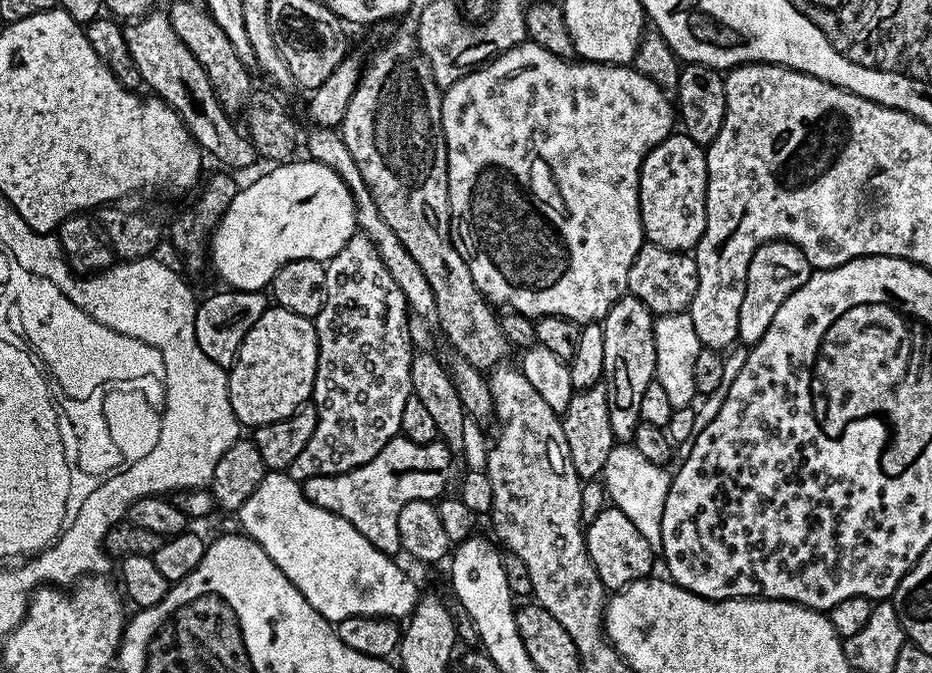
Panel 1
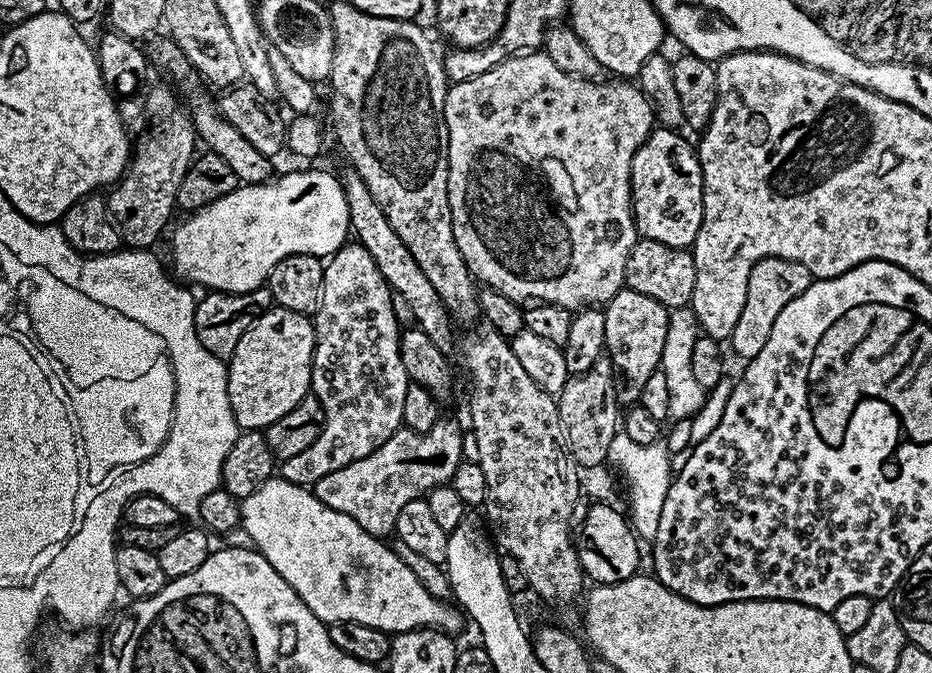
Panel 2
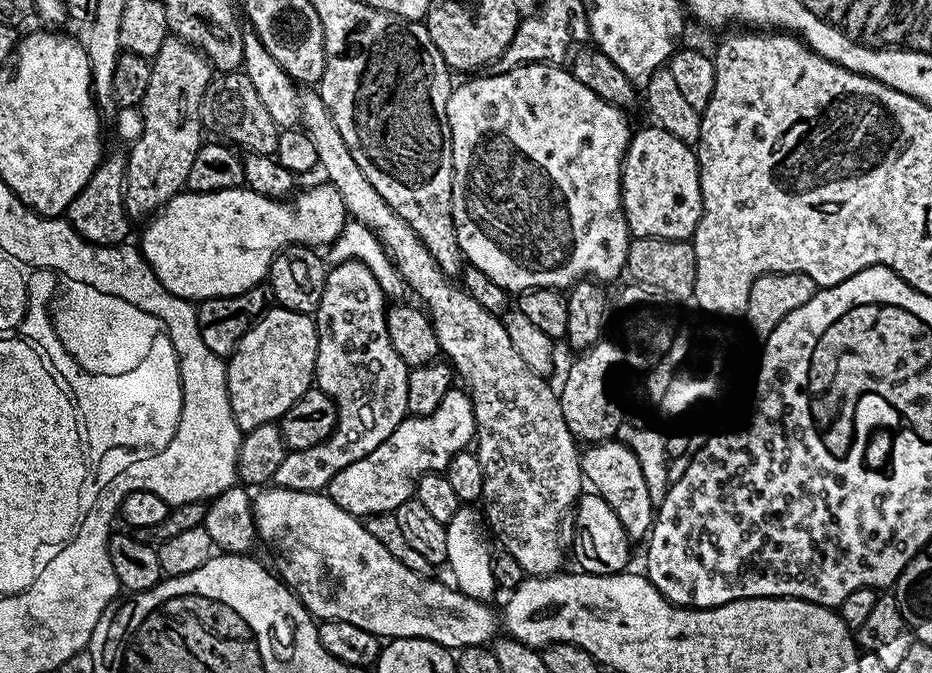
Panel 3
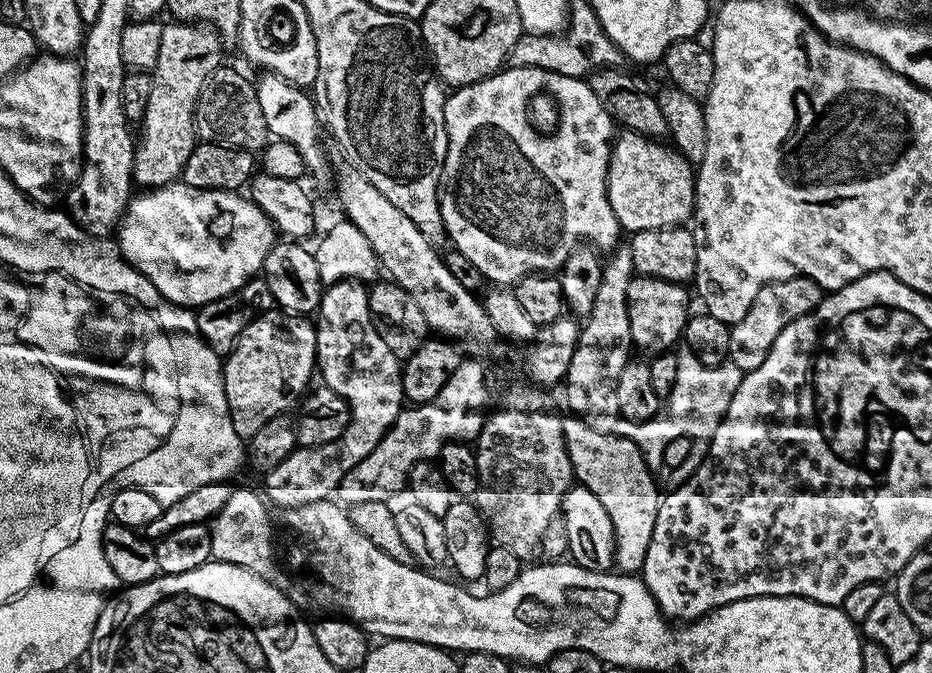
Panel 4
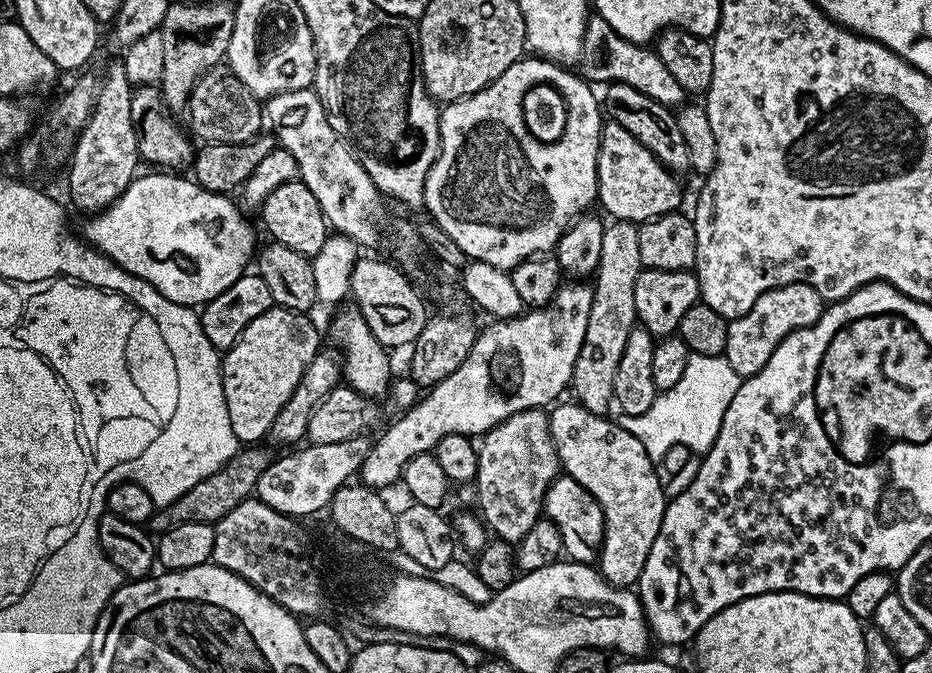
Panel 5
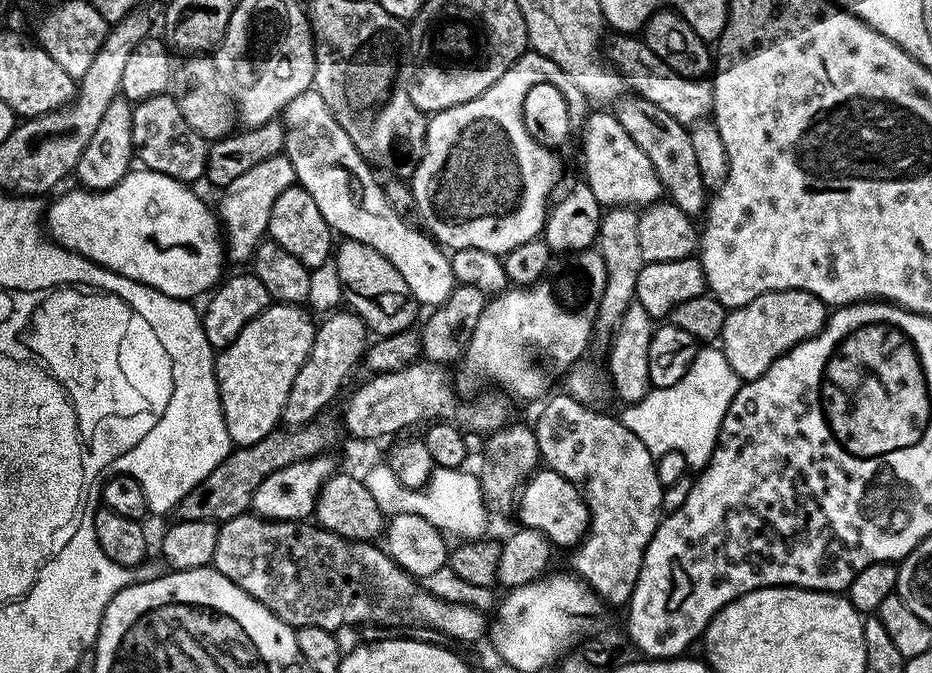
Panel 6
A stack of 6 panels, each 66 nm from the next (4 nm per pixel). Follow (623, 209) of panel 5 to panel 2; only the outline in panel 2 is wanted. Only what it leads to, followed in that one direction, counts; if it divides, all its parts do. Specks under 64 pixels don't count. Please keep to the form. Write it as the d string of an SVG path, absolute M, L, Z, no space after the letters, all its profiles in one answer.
M663 126L657 127L648 136L648 141L634 154L632 163L632 217L636 231L643 239L663 242L666 246L691 249L698 238L698 230L704 217L704 179L699 151L680 136L679 131Z

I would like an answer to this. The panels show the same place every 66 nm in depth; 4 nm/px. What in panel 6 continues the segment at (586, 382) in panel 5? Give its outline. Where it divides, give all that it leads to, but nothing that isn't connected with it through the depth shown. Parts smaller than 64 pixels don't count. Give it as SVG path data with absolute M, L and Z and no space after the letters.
M617 206L607 209L600 217L600 233L596 236L595 251L602 254L602 262L606 266L606 288L602 290L602 300L598 302L598 312L592 335L595 347L607 349L612 343L612 333L616 331L618 322L622 322L622 314L636 299L638 273L644 265L642 249L638 242L637 209L632 206Z

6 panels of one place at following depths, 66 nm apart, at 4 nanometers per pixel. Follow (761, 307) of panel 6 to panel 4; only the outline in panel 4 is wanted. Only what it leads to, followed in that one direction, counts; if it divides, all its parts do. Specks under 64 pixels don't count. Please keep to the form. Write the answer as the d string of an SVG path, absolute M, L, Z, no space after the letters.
M795 276L785 280L769 280L762 290L758 290L754 302L750 302L750 310L746 310L746 318L742 322L731 325L732 333L730 334L730 354L729 361L738 366L740 372L753 372L766 362L766 354L770 354L770 346L774 346L774 338L803 316L811 316L812 311L818 307L826 293L824 289L805 276Z

